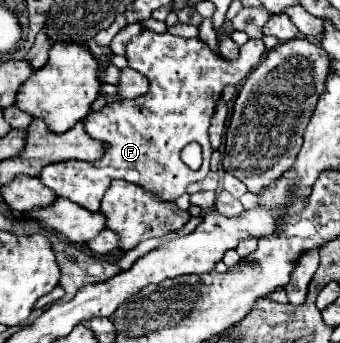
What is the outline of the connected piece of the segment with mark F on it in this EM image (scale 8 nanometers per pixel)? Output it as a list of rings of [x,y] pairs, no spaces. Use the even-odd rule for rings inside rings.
[[[144,31],[128,43],[126,59],[132,69],[140,71],[150,81],[148,93],[130,101],[112,101],[98,113],[92,111],[84,119],[84,127],[94,139],[108,143],[104,157],[98,161],[72,159],[68,163],[50,163],[40,173],[42,183],[58,197],[66,197],[88,211],[100,209],[100,201],[112,179],[138,183],[160,199],[174,201],[186,193],[190,183],[202,181],[210,171],[212,147],[208,141],[208,127],[222,89],[226,85],[240,85],[250,71],[258,67],[264,53],[264,43],[250,39],[240,47],[236,61],[226,61],[214,55],[200,39]],[[192,141],[200,143],[204,153],[204,163],[198,171],[192,171],[180,159],[182,147]]]

